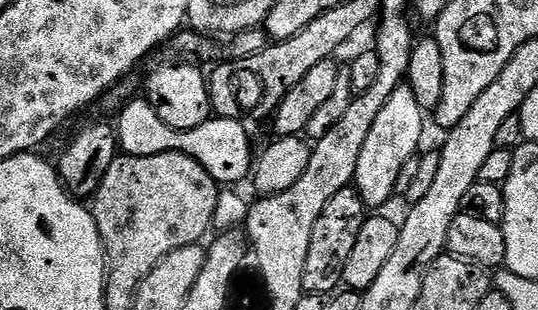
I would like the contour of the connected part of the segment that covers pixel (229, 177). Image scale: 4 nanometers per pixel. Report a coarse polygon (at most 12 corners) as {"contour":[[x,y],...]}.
{"contour":[[146,98],[115,121],[120,150],[184,152],[233,187],[254,166],[240,120],[212,117],[179,131]]}

